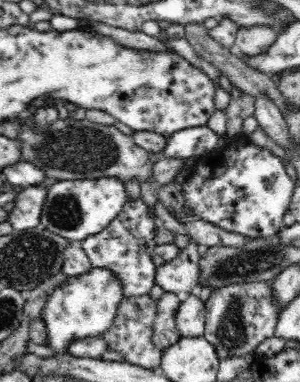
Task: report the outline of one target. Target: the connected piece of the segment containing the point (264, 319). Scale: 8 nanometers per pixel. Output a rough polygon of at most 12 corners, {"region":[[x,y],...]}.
{"region":[[270,282],[228,285],[205,303],[218,359],[274,337]]}

